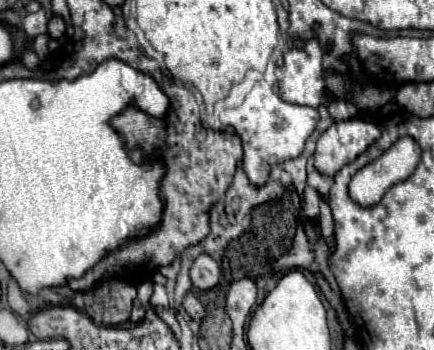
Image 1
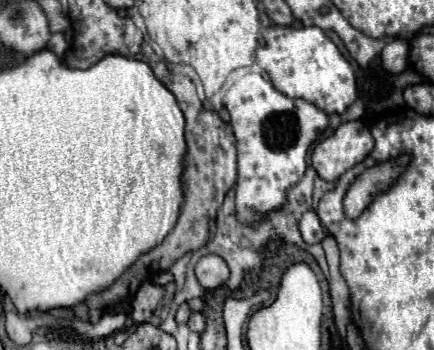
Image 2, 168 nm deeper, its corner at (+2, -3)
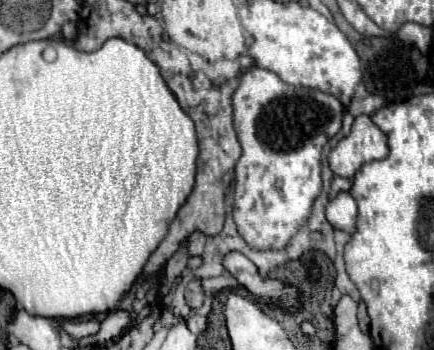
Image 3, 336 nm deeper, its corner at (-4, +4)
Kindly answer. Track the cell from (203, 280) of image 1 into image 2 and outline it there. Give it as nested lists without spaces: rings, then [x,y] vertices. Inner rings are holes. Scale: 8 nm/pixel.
[[[204,255],[196,265],[196,277],[204,289],[216,289],[228,281],[230,269],[222,257]]]

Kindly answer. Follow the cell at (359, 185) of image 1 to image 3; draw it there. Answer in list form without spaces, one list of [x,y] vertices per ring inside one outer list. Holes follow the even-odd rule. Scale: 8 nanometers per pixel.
[[[340,192],[336,198],[330,200],[330,204],[326,206],[326,220],[338,228],[344,230],[348,234],[354,232],[354,220],[358,214],[358,206],[356,200],[350,194]]]

